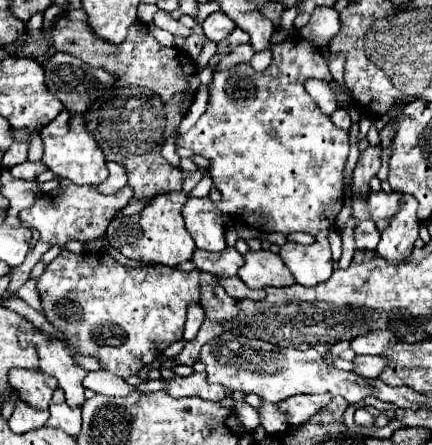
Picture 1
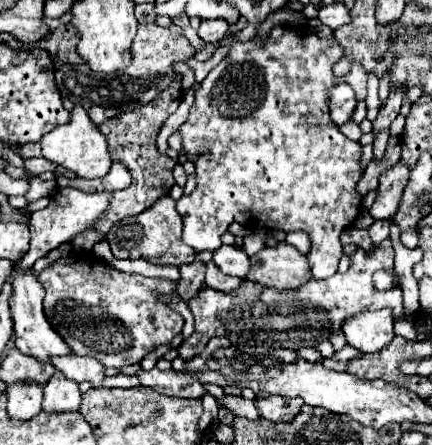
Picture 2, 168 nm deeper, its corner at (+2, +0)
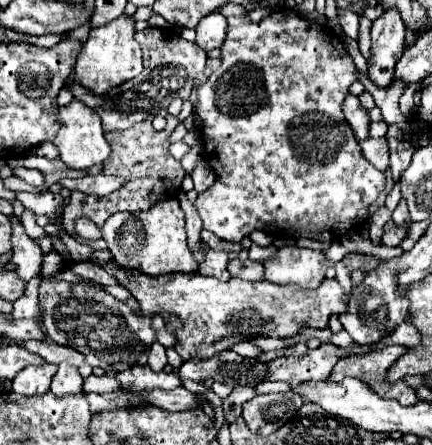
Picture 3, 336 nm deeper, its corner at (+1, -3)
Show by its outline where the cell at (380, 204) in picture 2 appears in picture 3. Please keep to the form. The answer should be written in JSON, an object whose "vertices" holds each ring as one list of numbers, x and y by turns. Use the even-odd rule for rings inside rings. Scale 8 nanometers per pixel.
{"vertices":[[389,137,389,151,391,151,391,161,389,161,389,169,393,173,393,179,399,181,401,173,409,167,411,163,411,155,415,153,415,147,405,141,405,139,397,139,397,137]]}

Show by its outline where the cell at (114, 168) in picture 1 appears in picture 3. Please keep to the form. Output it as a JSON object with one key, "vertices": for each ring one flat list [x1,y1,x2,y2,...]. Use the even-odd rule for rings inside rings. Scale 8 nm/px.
{"vertices":[[85,175,85,177,79,177,79,179,63,179,61,185,69,191,81,191,81,193,87,193,87,195,109,195,113,193,115,189,121,187,121,179,119,177,109,177,109,175]]}

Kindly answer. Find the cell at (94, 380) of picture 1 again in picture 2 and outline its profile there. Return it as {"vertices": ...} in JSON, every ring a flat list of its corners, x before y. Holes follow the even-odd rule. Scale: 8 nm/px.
{"vertices":[[76,354,66,358,54,358,56,370,60,370,66,378,74,382,88,382,92,388,102,388,102,382,106,380,104,366,94,358,80,358]]}

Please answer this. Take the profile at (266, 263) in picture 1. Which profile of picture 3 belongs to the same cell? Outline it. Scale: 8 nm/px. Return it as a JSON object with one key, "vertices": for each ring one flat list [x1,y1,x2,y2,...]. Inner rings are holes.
{"vertices":[[287,245,277,251,277,257,265,261,265,279,279,285,299,285,315,289,325,279,325,253]]}

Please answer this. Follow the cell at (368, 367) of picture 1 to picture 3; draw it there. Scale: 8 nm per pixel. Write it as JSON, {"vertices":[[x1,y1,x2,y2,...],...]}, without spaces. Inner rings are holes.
{"vertices":[[325,343,303,357,277,357,267,363,267,381,287,381,291,385,303,381,325,381,329,379,333,365,339,361,339,351,337,345]]}

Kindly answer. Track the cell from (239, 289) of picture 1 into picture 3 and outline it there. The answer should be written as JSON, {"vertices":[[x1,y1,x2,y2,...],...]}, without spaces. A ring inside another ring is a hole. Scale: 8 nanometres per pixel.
{"vertices":[[203,243,203,253,205,253,205,261,203,261,203,265,199,265,199,273,209,275,209,277,217,277,219,281,227,281,229,279,227,253,211,249,207,243]]}

